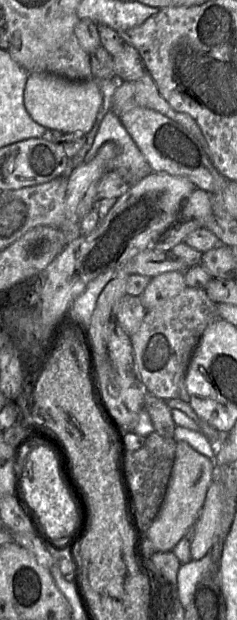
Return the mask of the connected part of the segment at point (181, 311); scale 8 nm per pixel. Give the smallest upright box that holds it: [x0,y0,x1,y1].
[130,286,216,399]

